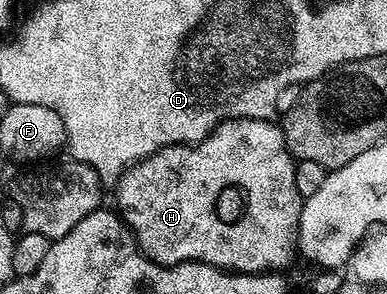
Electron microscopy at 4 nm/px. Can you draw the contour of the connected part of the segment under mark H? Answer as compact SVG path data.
M232 118L220 122L201 142L192 146L165 146L147 156L141 162L134 162L116 183L117 206L121 219L133 231L138 247L152 262L160 266L177 266L180 262L205 262L209 266L218 266L220 270L228 270L238 274L264 274L266 272L284 271L284 266L298 253L297 229L301 223L303 200L299 196L299 188L295 188L295 159L289 153L285 137L276 121L263 118Z

